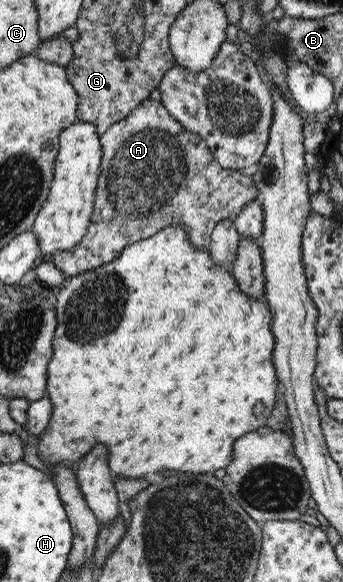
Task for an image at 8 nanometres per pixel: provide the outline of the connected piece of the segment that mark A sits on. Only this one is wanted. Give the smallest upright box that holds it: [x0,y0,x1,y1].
[51,98,260,277]

